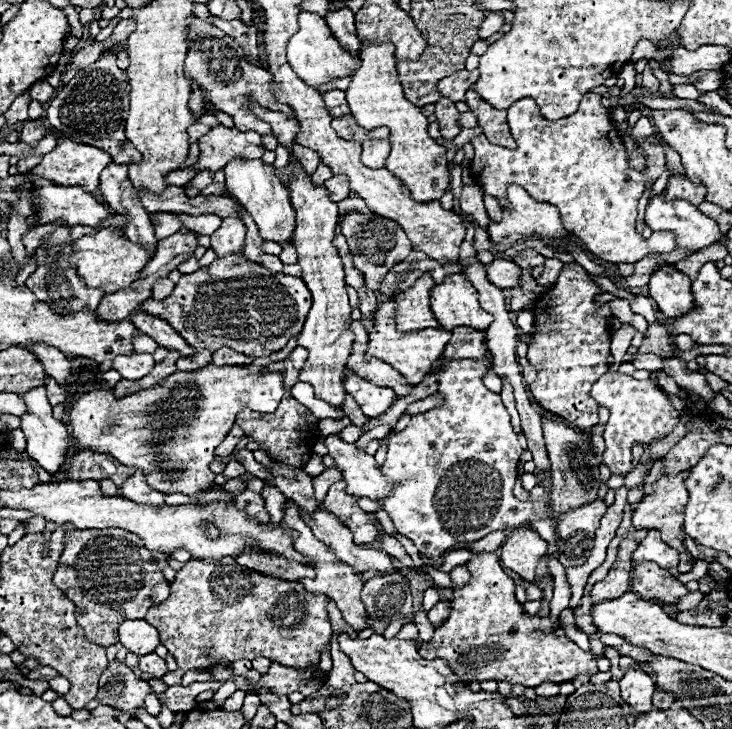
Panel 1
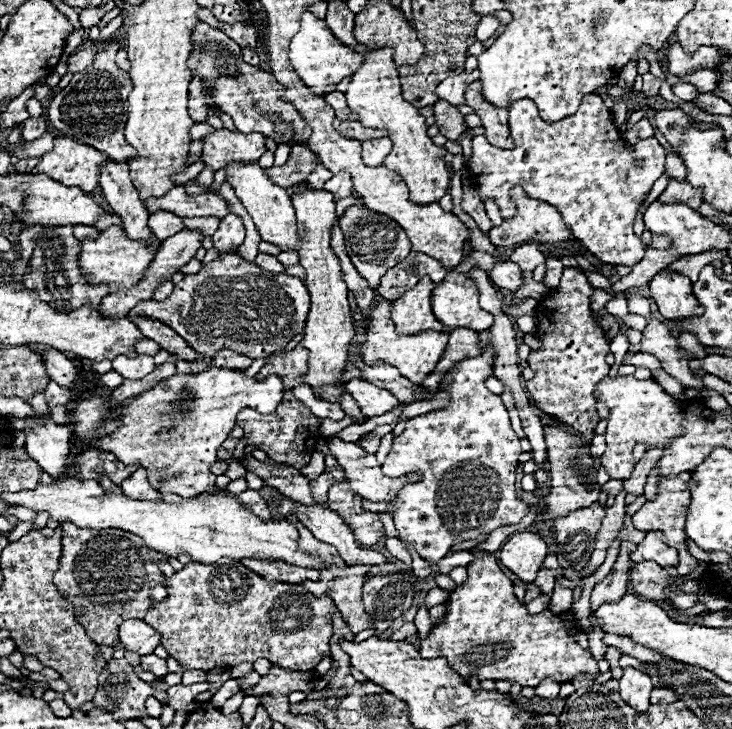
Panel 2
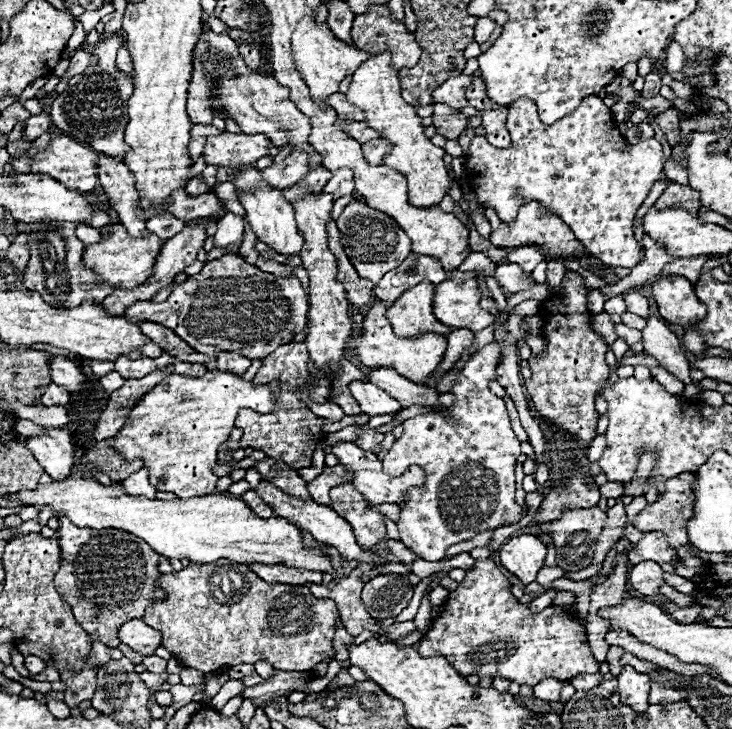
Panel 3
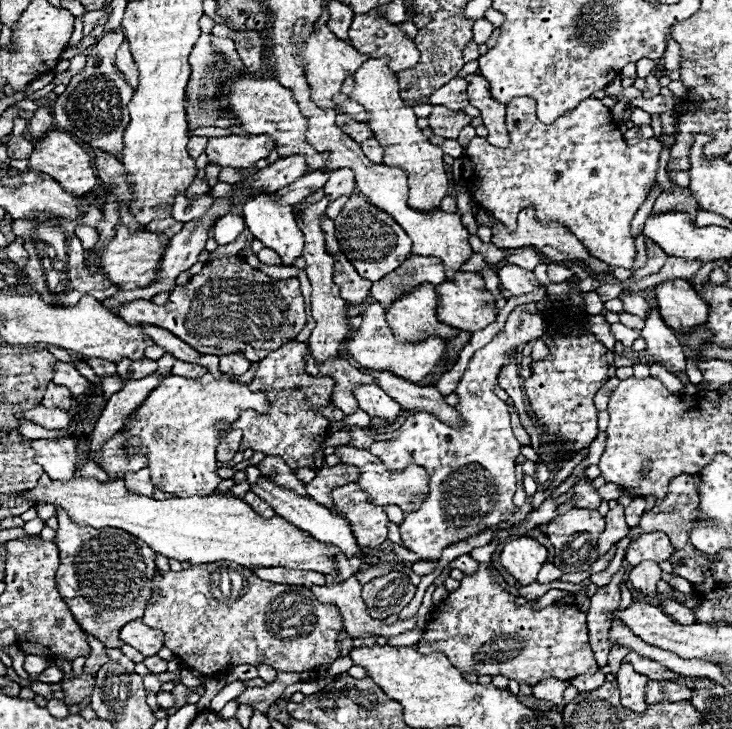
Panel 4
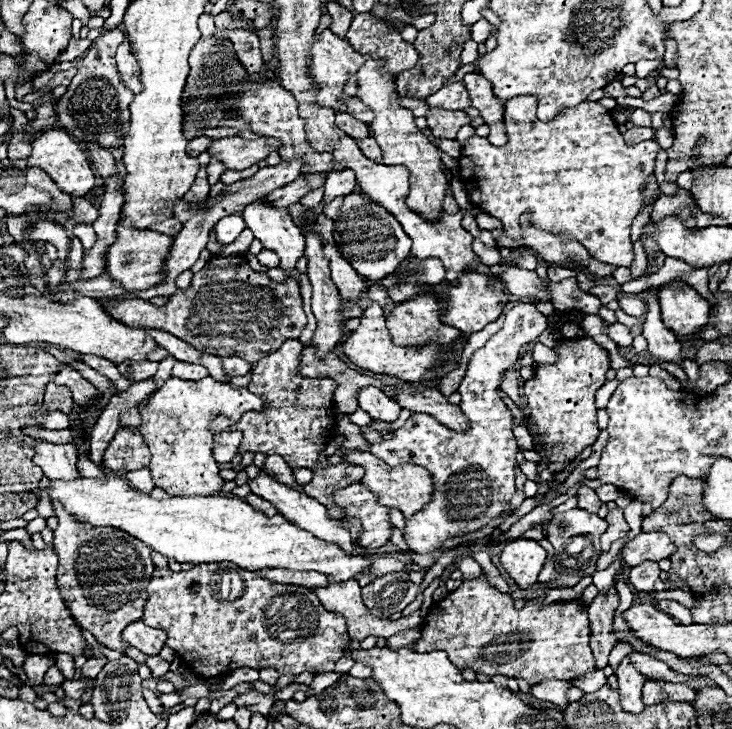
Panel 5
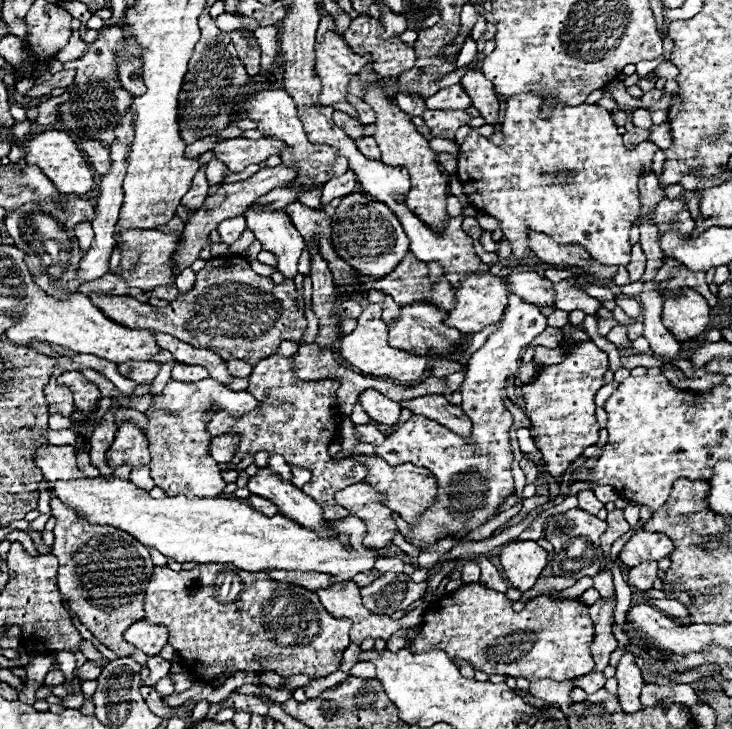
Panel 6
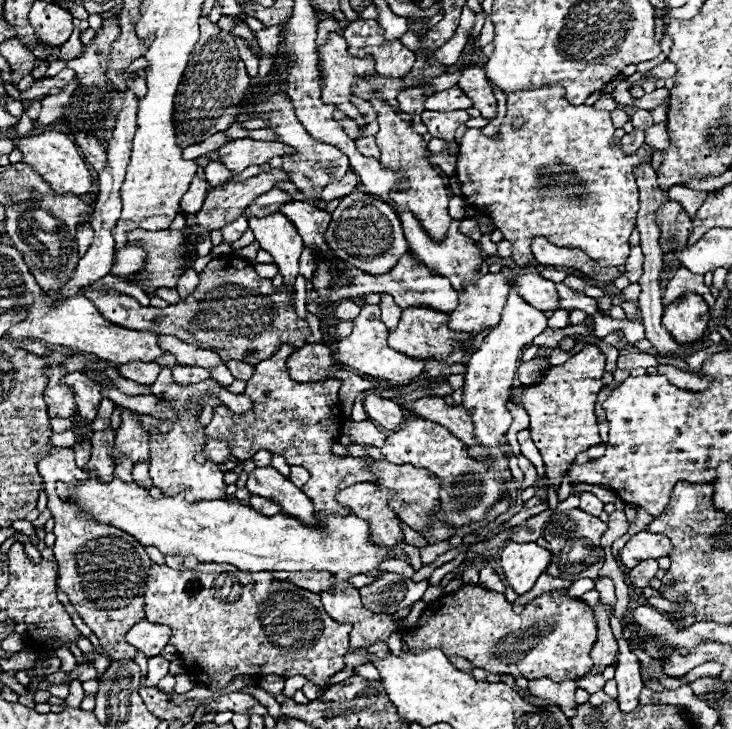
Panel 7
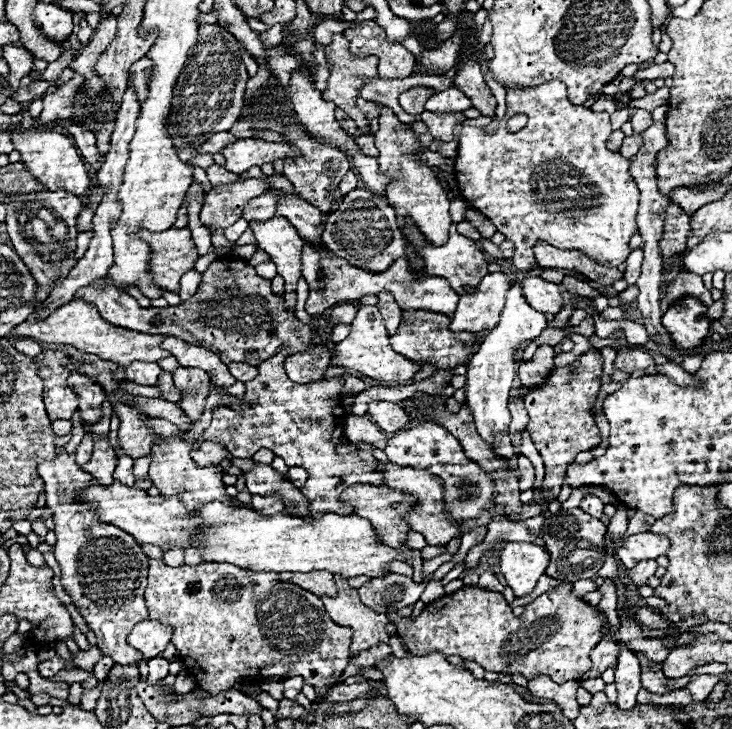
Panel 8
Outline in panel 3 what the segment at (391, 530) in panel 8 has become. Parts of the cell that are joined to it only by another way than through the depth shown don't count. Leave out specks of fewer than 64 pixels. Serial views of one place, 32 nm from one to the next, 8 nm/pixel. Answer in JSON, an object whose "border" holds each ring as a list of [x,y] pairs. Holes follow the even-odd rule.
{"border":[[[338,484],[330,490],[330,508],[334,508],[354,530],[360,546],[376,546],[386,538],[384,514],[366,508],[366,500],[352,484]]]}

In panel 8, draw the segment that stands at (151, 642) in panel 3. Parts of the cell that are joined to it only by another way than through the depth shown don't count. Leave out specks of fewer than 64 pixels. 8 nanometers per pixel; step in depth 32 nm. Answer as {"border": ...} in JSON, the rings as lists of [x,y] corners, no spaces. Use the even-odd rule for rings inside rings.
{"border":[[[152,620],[140,622],[128,634],[130,646],[140,650],[144,654],[144,658],[160,656],[164,652],[164,648],[170,644],[170,638],[172,638],[172,628],[166,624],[160,624],[160,622],[152,622]]]}

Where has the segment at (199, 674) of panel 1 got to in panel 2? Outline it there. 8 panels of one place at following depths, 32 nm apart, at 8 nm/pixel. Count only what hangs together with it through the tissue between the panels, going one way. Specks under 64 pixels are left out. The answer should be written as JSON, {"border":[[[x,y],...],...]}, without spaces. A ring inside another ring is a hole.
{"border":[[[186,670],[182,674],[182,684],[190,685],[207,681],[207,673],[202,670]]]}

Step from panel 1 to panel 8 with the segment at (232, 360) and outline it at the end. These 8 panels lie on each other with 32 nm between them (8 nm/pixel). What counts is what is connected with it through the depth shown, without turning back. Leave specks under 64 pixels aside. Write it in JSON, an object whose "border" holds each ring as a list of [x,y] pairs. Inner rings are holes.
{"border":[[[230,362],[228,368],[230,368],[232,376],[236,376],[236,380],[240,380],[240,382],[248,382],[258,374],[256,366],[250,366],[246,362]]]}

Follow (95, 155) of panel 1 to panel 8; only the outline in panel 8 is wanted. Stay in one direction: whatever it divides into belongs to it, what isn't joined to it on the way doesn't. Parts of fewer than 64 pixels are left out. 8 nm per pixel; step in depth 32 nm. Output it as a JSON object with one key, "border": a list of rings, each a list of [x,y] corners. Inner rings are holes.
{"border":[[[16,132],[12,134],[12,144],[14,148],[20,152],[22,162],[26,164],[26,168],[44,184],[48,186],[48,190],[64,190],[70,192],[74,196],[82,196],[90,190],[90,174],[86,170],[86,164],[82,160],[82,156],[78,154],[76,146],[70,142],[68,136],[58,134],[58,132]]]}

